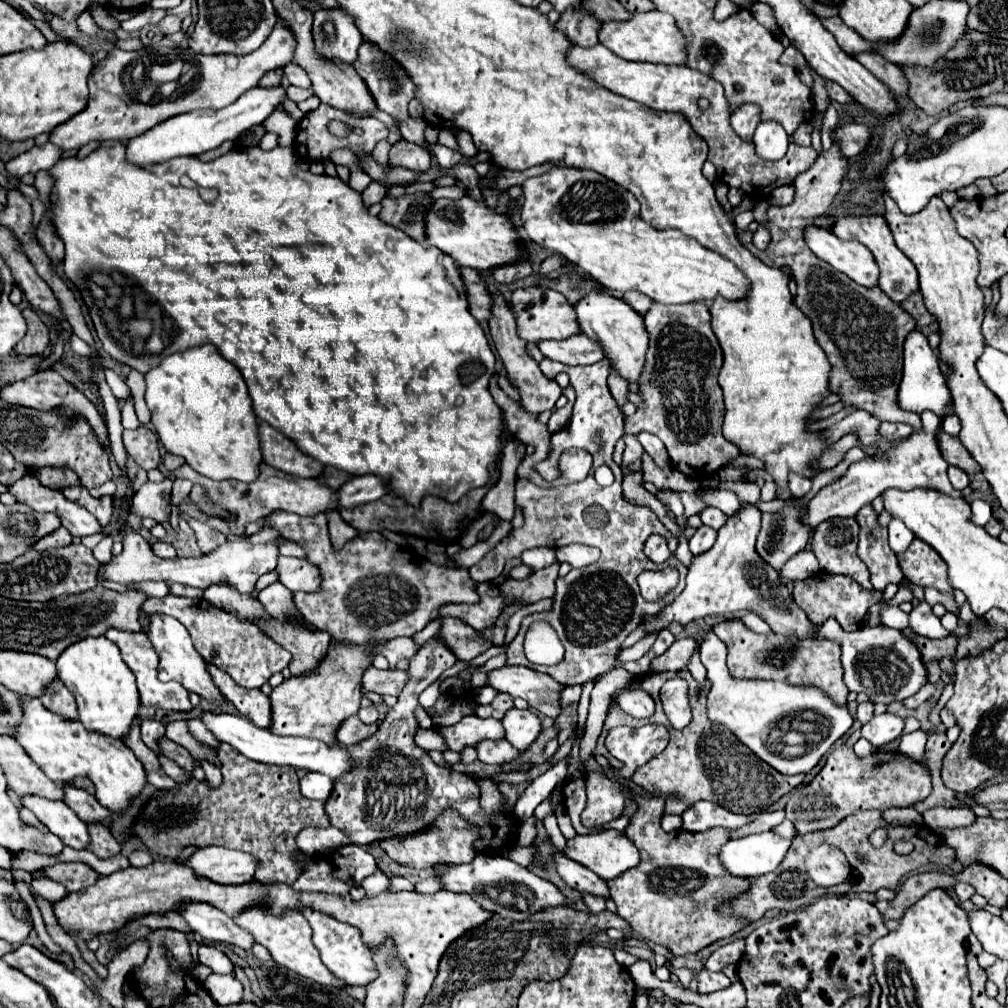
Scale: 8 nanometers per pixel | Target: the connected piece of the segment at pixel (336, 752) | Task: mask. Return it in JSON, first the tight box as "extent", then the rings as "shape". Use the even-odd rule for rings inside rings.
{"extent":[200,711,350,779],"shape":[[[204,711],[204,713],[200,713],[200,719],[214,733],[214,737],[218,741],[232,745],[234,749],[238,749],[240,753],[244,753],[244,757],[248,757],[252,761],[270,763],[270,765],[292,765],[296,769],[306,769],[306,771],[320,771],[320,773],[326,773],[330,779],[336,779],[344,771],[350,769],[350,757],[346,753],[346,747],[342,747],[342,745],[328,747],[316,739],[280,737],[280,735],[268,733],[268,729],[256,727],[252,721],[248,721],[248,717],[242,717],[236,713]]]}

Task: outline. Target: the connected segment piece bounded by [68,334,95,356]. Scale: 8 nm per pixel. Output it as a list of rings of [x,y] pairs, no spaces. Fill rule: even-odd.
[[[73,334],[68,340],[71,349],[81,356],[90,356],[95,353],[94,349],[92,349],[85,341],[81,340],[79,337]]]

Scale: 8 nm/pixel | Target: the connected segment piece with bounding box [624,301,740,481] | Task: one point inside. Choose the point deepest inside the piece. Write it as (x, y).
(682, 404)

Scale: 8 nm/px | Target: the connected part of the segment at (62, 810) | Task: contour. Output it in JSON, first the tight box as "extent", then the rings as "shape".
{"extent":[20,797,88,849],"shape":[[[20,797],[20,807],[30,809],[54,835],[58,835],[64,845],[74,849],[84,849],[88,845],[88,829],[86,823],[78,819],[78,815],[62,801],[48,801],[46,797]]]}

